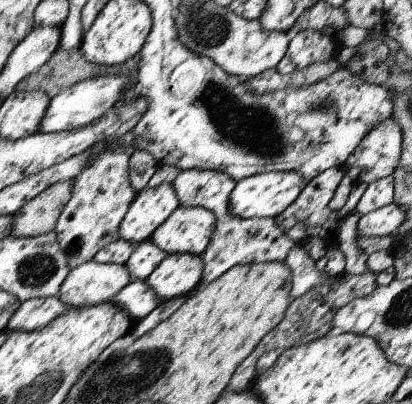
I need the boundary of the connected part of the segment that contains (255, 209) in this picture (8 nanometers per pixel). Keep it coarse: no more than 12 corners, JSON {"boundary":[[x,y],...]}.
{"boundary":[[295,171],[237,181],[230,209],[244,219],[276,218],[306,182]]}

